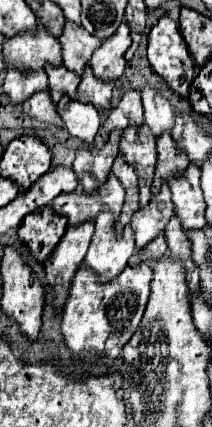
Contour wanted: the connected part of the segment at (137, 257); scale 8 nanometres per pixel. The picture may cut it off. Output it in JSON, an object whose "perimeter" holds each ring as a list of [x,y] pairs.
{"perimeter":[[[161,234],[161,236],[157,236],[157,238],[155,238],[143,252],[133,254],[131,260],[129,260],[129,266],[137,266],[137,264],[141,264],[141,262],[149,262],[149,260],[159,260],[159,258],[165,256],[165,252],[167,252],[167,244],[165,244],[163,234]]]}

